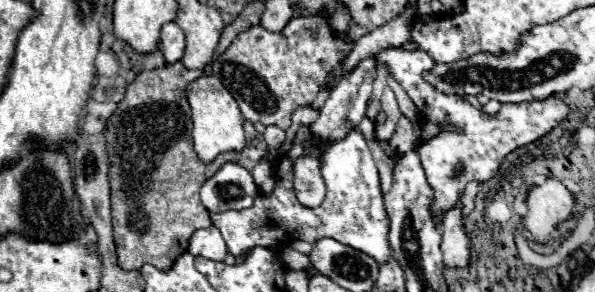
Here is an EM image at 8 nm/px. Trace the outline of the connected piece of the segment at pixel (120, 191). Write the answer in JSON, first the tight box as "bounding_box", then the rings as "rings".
{"bounding_box":[106,61,238,272],"rings":[[[178,61],[166,64],[150,72],[140,72],[126,90],[126,96],[118,102],[116,112],[106,122],[106,152],[108,152],[108,178],[112,196],[112,222],[114,240],[120,266],[124,270],[142,270],[144,264],[152,264],[162,272],[168,272],[178,256],[188,250],[188,238],[198,228],[212,224],[210,212],[200,202],[200,186],[214,176],[222,164],[238,162],[236,152],[226,152],[214,162],[204,164],[192,144],[192,112],[186,98],[186,86],[198,80],[204,72],[188,70]]]}

